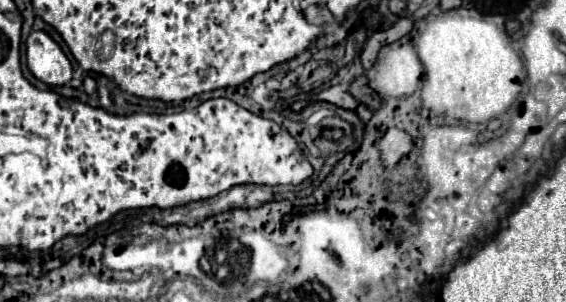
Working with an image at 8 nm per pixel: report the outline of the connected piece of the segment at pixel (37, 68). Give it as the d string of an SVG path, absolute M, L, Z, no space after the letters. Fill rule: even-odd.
M31 31L27 37L27 67L43 83L63 87L71 81L73 69L61 47L43 31Z

